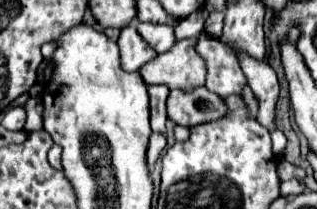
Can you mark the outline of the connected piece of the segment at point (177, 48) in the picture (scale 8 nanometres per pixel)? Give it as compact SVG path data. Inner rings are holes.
M195 37L177 41L167 53L157 55L139 71L147 85L167 85L169 89L189 91L203 85L207 63L195 51Z

